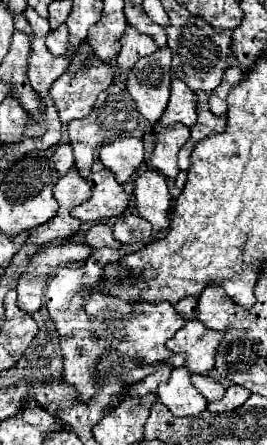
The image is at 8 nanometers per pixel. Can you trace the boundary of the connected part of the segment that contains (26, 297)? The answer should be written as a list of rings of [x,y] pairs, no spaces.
[[[68,239],[60,245],[50,245],[44,251],[36,253],[18,283],[18,307],[26,313],[34,313],[40,307],[40,299],[52,279],[52,273],[60,265],[80,263],[90,257],[92,249],[84,245],[80,239]]]

